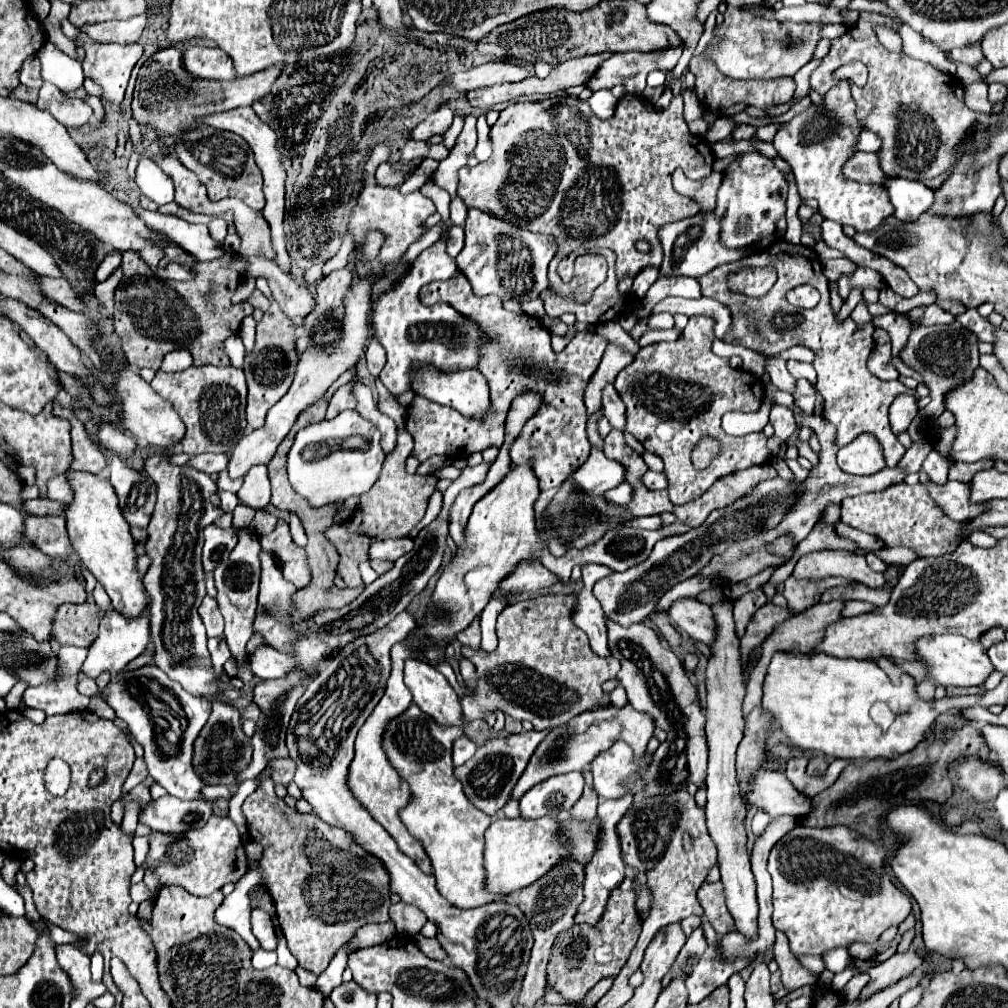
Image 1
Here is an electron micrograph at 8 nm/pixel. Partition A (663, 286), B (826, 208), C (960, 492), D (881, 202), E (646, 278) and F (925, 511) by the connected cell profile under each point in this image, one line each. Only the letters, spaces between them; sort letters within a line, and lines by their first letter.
A
B D
C
E
F

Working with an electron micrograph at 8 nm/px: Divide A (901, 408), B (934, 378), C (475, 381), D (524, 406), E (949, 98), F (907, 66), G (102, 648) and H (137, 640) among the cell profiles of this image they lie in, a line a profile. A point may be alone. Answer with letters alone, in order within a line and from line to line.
A
B
C
D
E F
G H

